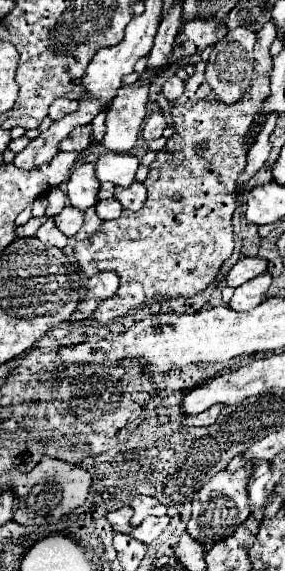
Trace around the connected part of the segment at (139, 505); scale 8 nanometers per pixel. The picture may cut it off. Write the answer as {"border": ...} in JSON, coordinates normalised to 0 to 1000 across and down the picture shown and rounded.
{"border":[[[477,867],[470,884],[456,884],[456,888],[470,891],[470,902],[456,909],[463,923],[491,919],[526,902],[582,902],[582,888],[519,867]]]}

